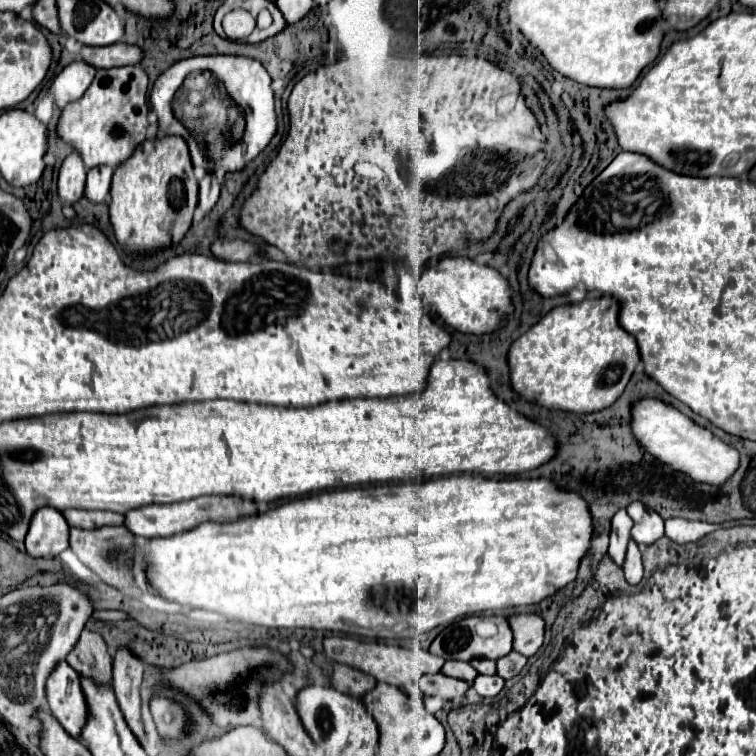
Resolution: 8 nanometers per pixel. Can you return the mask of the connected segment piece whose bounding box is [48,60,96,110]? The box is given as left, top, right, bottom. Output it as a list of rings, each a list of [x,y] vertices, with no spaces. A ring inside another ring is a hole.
[[[72,62],[68,64],[52,82],[50,86],[50,94],[54,96],[54,102],[60,110],[64,110],[70,102],[76,102],[78,98],[82,98],[82,94],[88,90],[88,86],[94,80],[96,70],[92,66],[88,66],[86,62]],[[90,68],[90,74],[88,74]]]

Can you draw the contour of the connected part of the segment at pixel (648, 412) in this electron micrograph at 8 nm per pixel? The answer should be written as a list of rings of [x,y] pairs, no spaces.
[[[644,398],[634,406],[632,412],[632,432],[640,438],[640,444],[656,456],[660,462],[670,464],[674,470],[688,474],[696,482],[708,482],[722,486],[738,466],[738,450],[724,444],[710,430],[694,424],[682,412],[672,406],[666,406],[660,400]]]

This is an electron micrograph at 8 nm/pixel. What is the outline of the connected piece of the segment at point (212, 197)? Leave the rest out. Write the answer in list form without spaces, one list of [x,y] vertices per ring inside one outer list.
[[[206,174],[200,180],[200,200],[198,200],[198,208],[196,208],[196,218],[208,216],[208,212],[218,202],[218,196],[220,196],[220,186],[218,186],[216,176],[214,174]]]

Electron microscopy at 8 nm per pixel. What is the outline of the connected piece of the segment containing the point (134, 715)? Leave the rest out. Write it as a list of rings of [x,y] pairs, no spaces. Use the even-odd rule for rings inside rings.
[[[118,648],[114,654],[114,694],[118,700],[118,706],[124,714],[124,720],[132,734],[138,738],[140,744],[146,742],[146,732],[144,732],[144,722],[140,714],[140,684],[142,684],[142,674],[144,674],[144,664],[132,656],[126,648]]]

